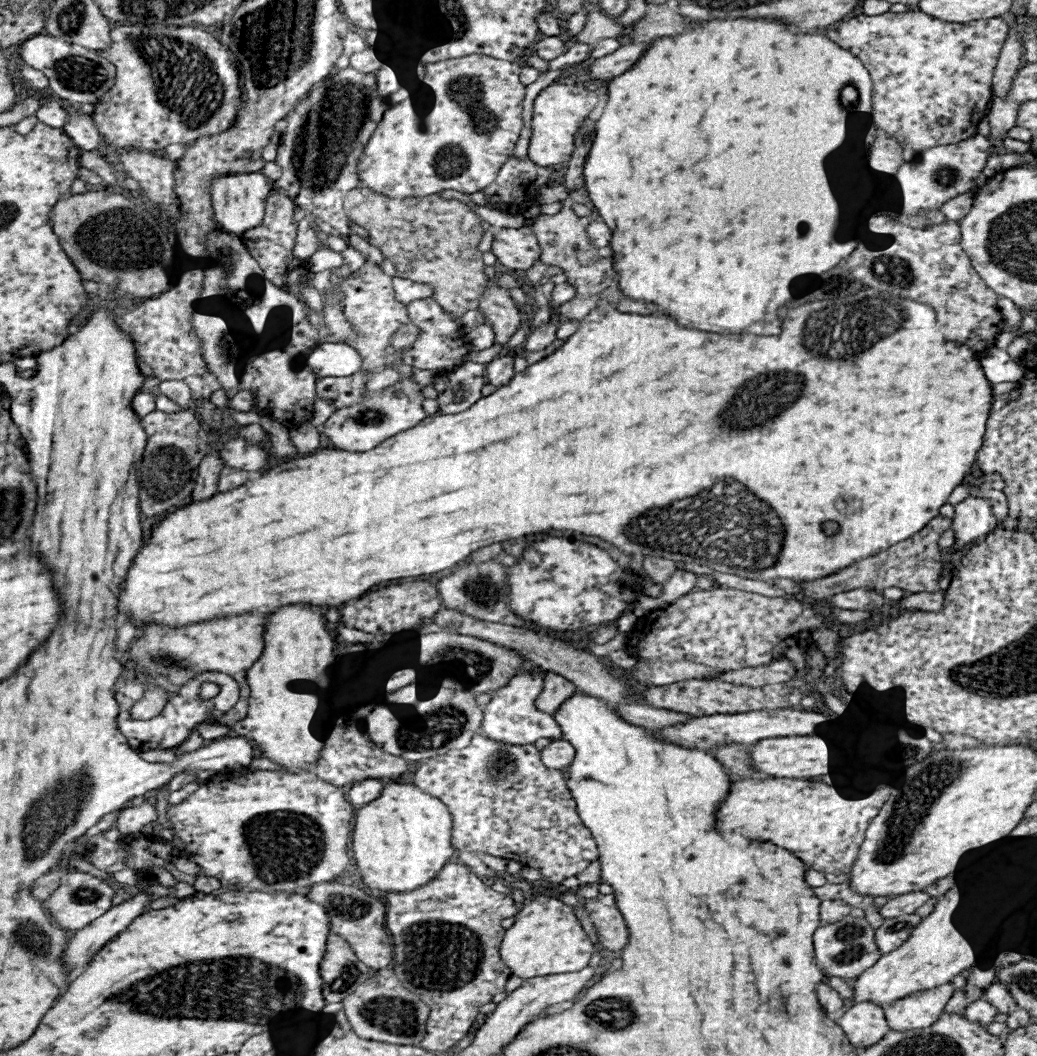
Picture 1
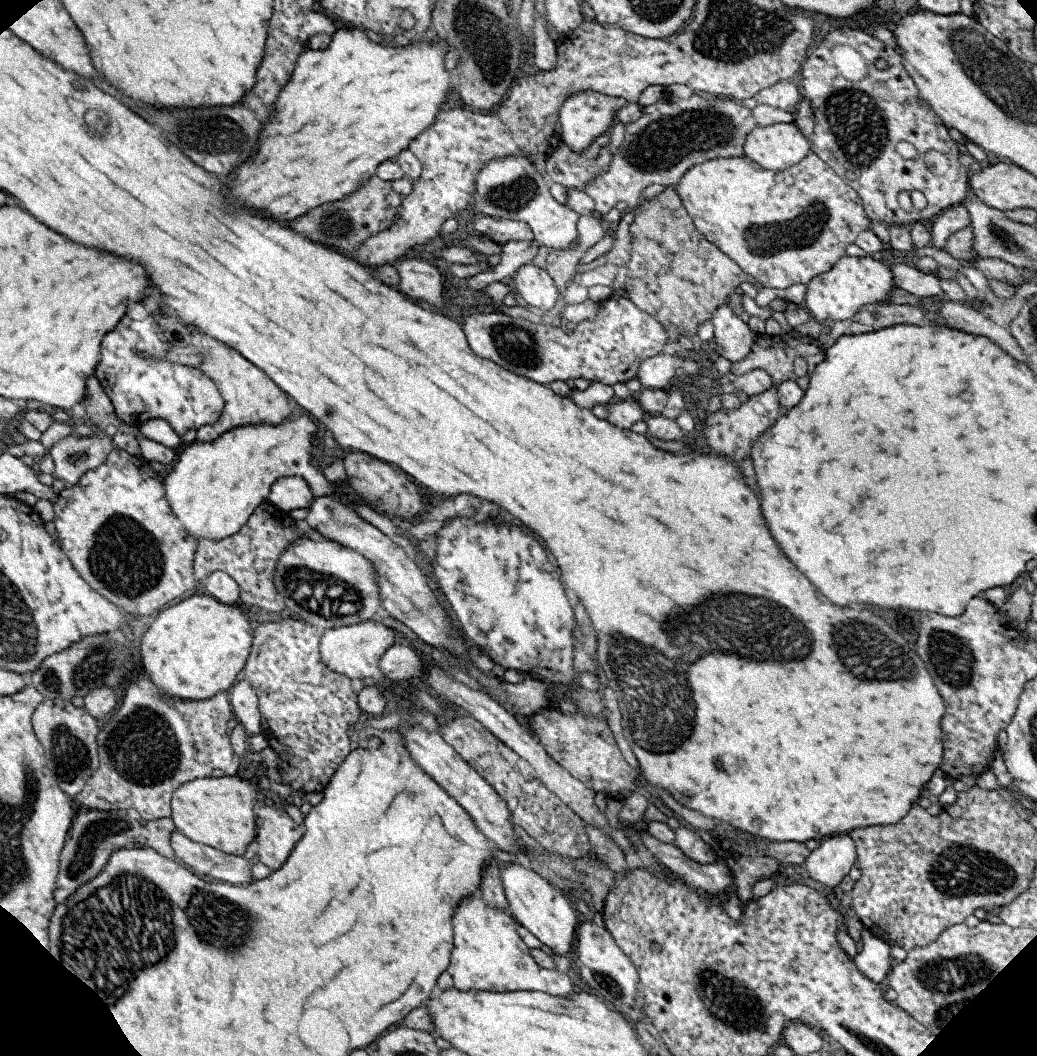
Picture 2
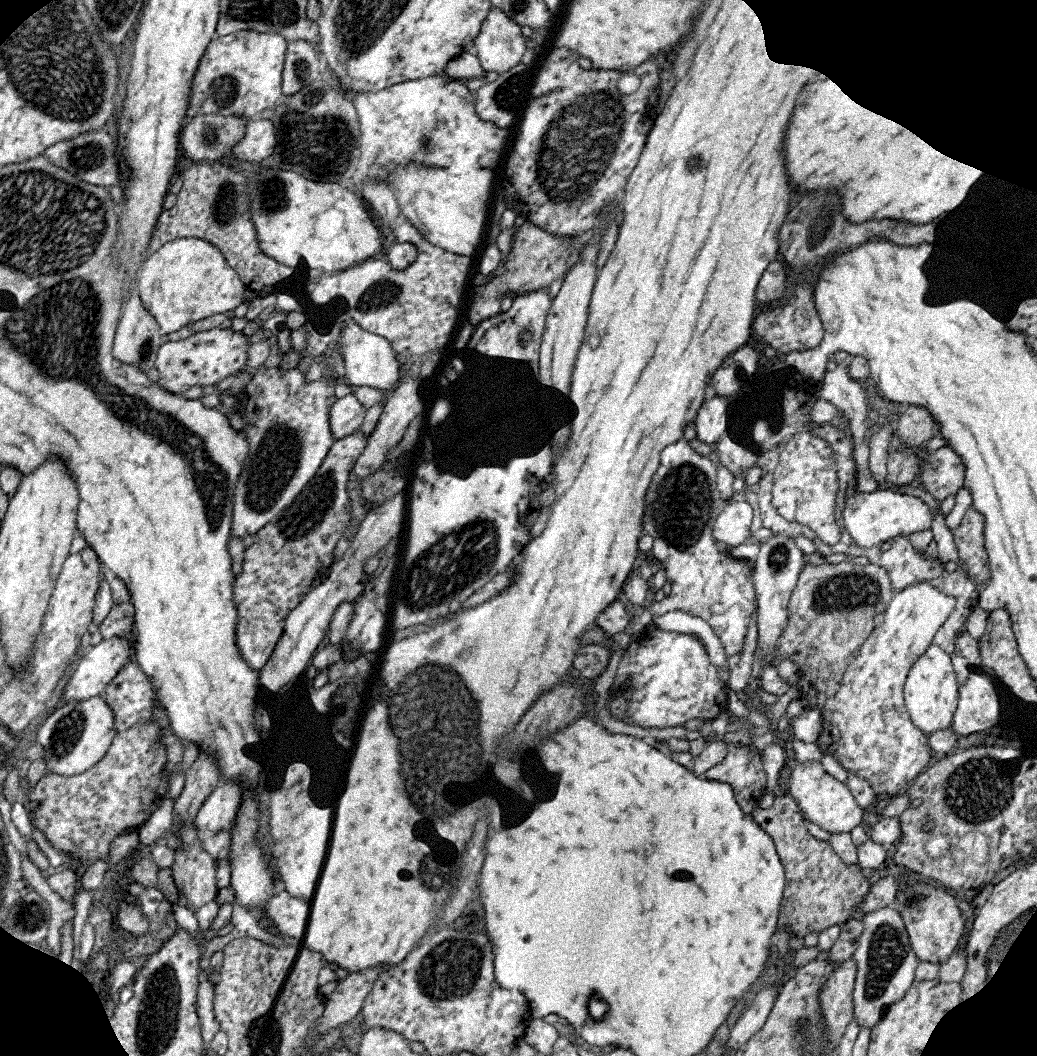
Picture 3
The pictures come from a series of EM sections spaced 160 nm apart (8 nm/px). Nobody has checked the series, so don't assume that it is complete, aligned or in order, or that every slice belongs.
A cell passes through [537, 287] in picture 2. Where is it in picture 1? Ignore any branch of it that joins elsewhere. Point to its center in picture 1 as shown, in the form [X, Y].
[328, 360]

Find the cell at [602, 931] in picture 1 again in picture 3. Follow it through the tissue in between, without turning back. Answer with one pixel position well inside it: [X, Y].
[209, 356]

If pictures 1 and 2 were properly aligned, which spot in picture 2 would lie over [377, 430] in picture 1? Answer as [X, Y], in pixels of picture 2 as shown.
[503, 357]

